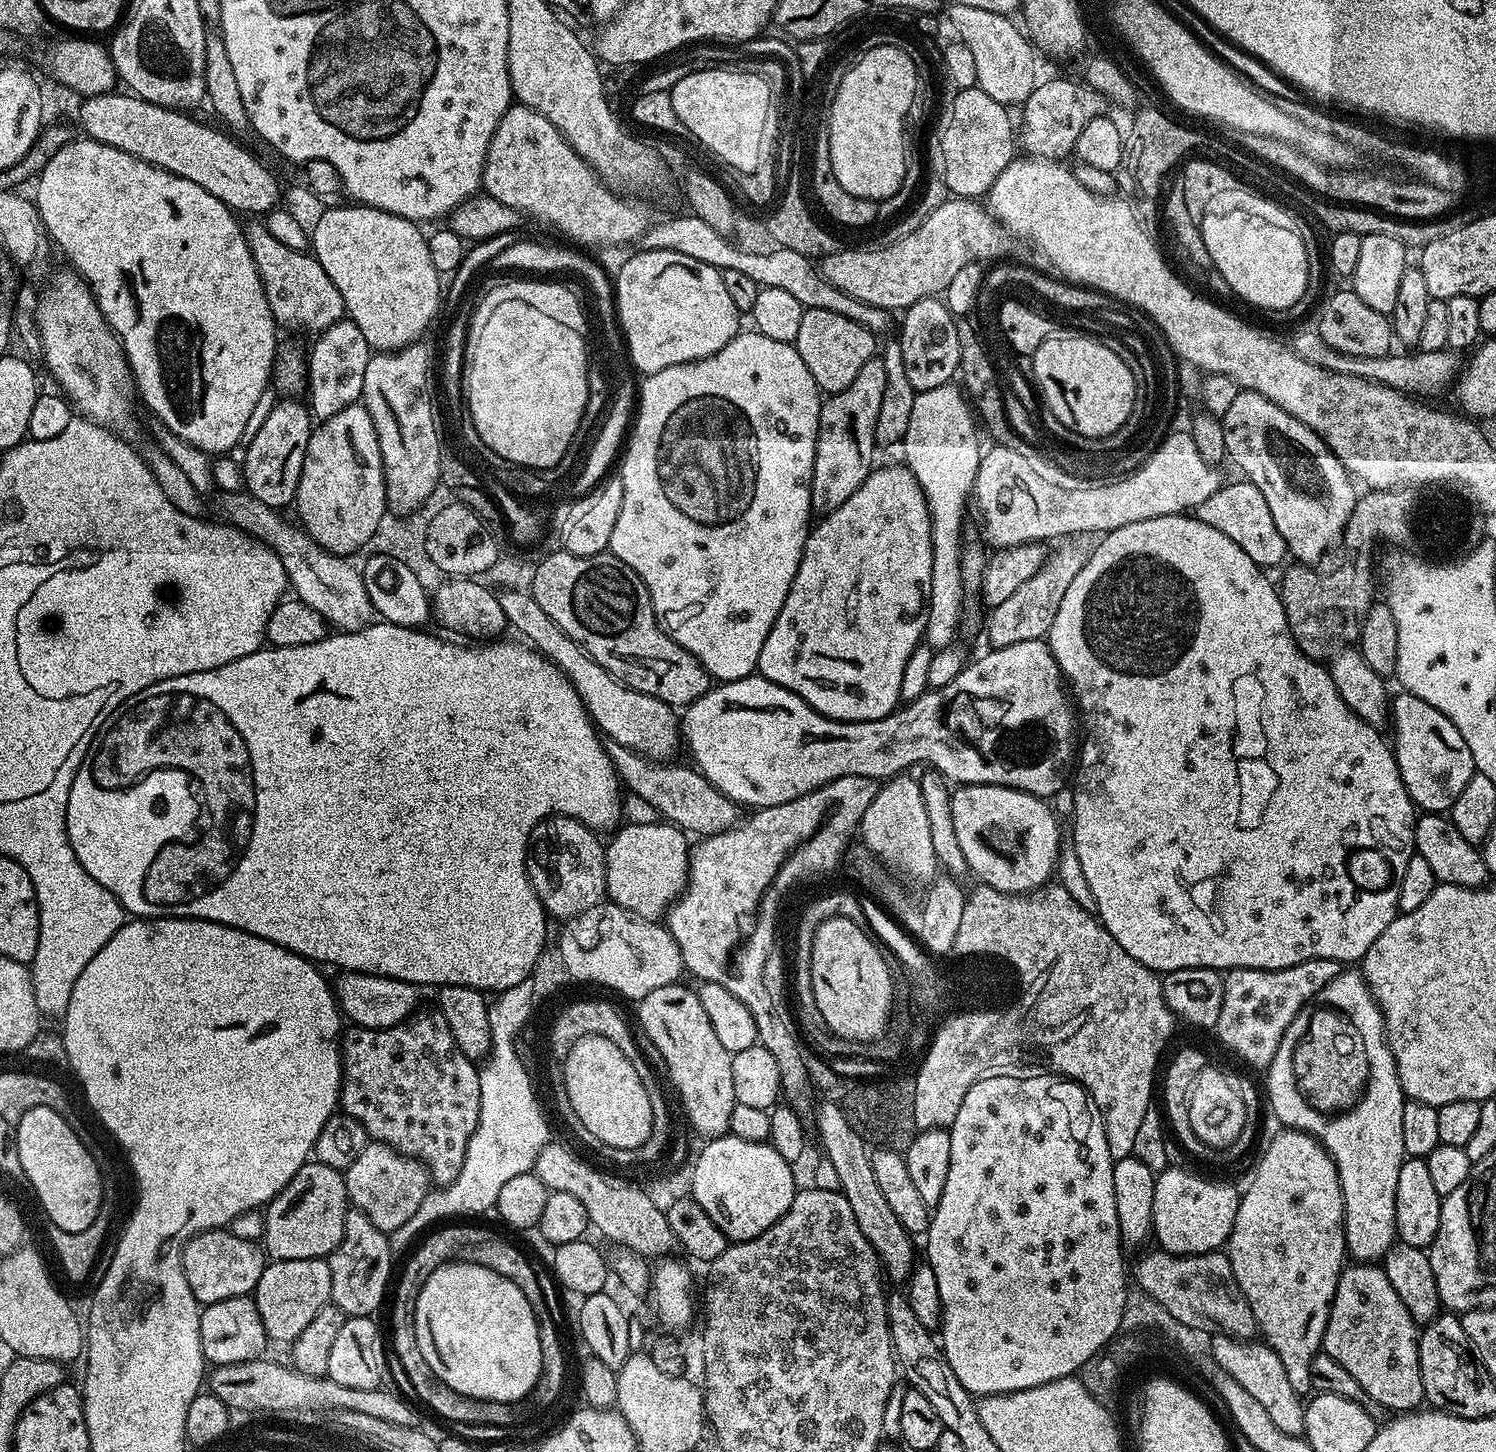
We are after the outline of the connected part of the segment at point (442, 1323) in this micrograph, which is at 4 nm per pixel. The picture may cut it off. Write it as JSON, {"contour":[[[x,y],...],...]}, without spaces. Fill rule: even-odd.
{"contour":[[[467,1258],[453,1259],[430,1274],[418,1294],[416,1326],[419,1349],[426,1362],[437,1378],[458,1394],[515,1405],[531,1393],[544,1369],[538,1322],[520,1285]]]}

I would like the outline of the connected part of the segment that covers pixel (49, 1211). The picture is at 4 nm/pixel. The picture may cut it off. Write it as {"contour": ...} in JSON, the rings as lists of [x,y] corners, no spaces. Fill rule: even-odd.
{"contour":[[[46,1106],[26,1110],[14,1125],[14,1143],[27,1183],[32,1183],[48,1220],[66,1232],[82,1232],[99,1213],[103,1186],[98,1166],[87,1152],[85,1141],[64,1119],[61,1113]]]}

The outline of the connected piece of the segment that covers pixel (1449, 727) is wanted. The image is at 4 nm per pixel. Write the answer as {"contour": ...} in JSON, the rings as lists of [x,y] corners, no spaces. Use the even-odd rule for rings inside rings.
{"contour":[[[1401,691],[1399,695],[1390,704],[1390,724],[1396,727],[1394,751],[1402,782],[1421,813],[1447,813],[1458,802],[1466,782],[1477,773],[1470,746],[1442,710],[1434,710],[1430,702],[1422,702],[1409,692]]]}

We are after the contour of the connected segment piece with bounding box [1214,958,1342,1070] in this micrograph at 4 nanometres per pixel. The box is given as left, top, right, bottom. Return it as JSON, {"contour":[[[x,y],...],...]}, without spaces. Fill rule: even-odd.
{"contour":[[[1322,958],[1307,960],[1282,970],[1267,972],[1257,968],[1233,968],[1224,976],[1222,1010],[1214,1029],[1214,1035],[1236,1056],[1241,1056],[1252,1068],[1267,1069],[1282,1034],[1294,1022],[1298,1010],[1302,1010],[1312,997],[1318,994],[1342,971],[1337,960]]]}

